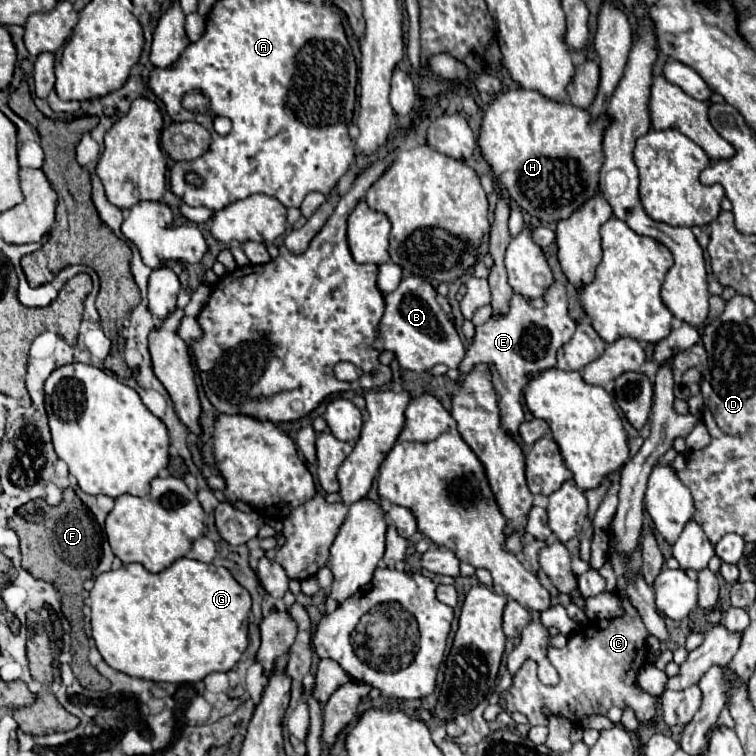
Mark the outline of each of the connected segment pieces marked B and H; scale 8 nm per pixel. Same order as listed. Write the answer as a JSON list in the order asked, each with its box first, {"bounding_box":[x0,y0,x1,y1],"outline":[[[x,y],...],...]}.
[{"bounding_box":[374,276,466,372],"outline":[[[420,276],[402,278],[400,286],[386,296],[386,310],[380,320],[380,338],[374,346],[378,346],[378,350],[392,350],[400,366],[414,372],[432,370],[436,364],[458,368],[466,354],[454,324],[436,302],[434,286]]]},{"bounding_box":[478,88,606,222],"outline":[[[518,88],[500,92],[488,104],[480,124],[478,146],[512,202],[542,222],[558,222],[568,218],[578,206],[582,206],[582,202],[586,202],[586,198],[590,198],[590,194],[594,194],[594,190],[598,190],[598,172],[602,166],[602,134],[606,124],[606,116],[592,122],[586,110],[570,106],[570,102],[558,104],[546,100],[534,90]]]}]

